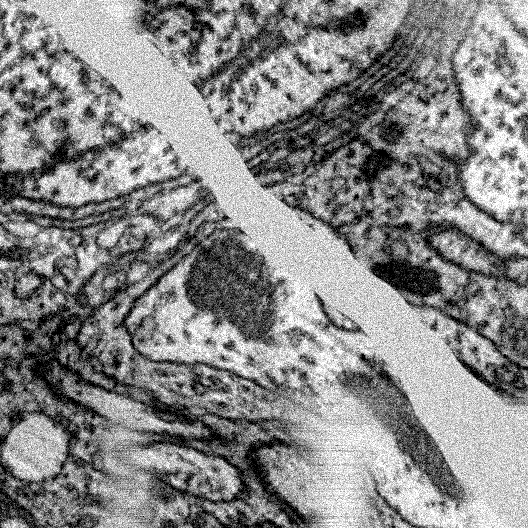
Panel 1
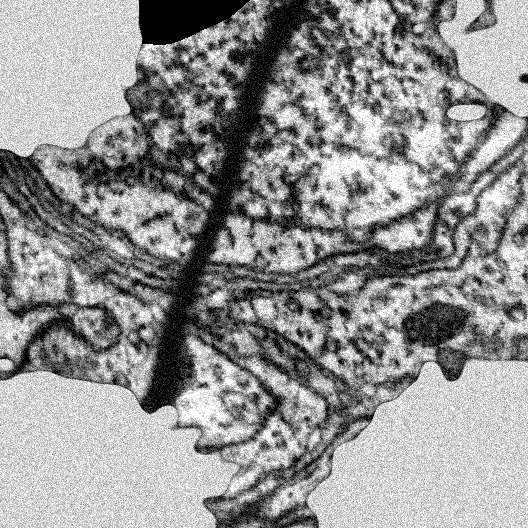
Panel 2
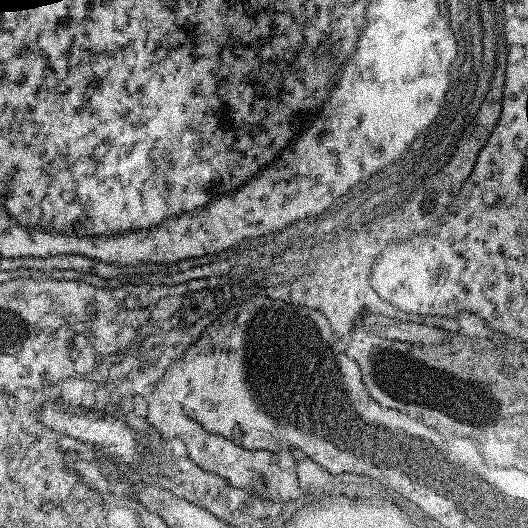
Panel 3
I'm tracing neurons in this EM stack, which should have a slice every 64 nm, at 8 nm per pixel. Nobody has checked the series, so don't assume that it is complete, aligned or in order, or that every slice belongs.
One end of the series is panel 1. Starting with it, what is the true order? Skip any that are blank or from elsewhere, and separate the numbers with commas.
1, 2, 3

